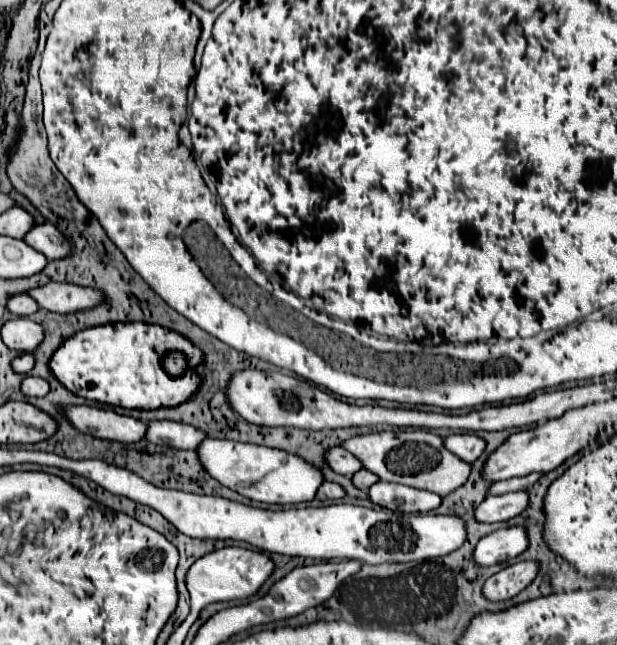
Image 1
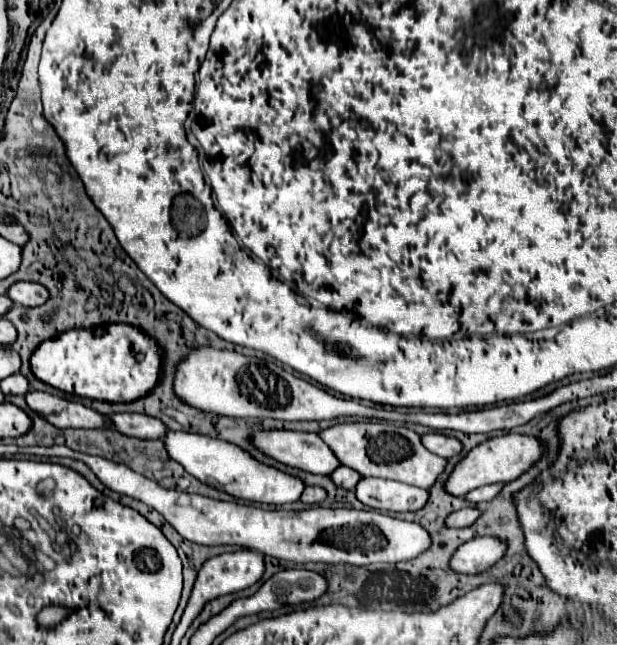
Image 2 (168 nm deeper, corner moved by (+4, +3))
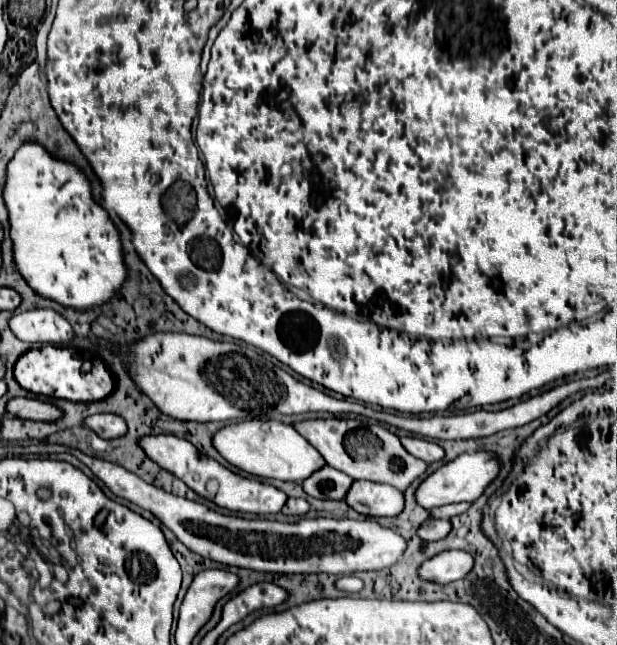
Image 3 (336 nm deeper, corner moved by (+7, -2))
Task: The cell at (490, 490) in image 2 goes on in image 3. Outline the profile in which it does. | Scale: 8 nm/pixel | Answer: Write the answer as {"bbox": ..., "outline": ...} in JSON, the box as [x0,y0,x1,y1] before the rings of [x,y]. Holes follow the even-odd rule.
{"bbox":[432,503,472,519],"outline":[[[454,503],[454,505],[436,507],[436,509],[432,509],[432,517],[436,517],[436,519],[452,519],[454,515],[460,515],[460,513],[468,511],[470,505],[472,503]]]}

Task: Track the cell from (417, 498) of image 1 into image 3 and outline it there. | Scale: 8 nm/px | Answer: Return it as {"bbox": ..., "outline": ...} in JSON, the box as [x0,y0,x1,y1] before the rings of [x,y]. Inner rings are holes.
{"bbox":[346,481,404,517],"outline":[[[354,481],[346,503],[368,517],[394,517],[404,511],[404,493],[374,481]]]}

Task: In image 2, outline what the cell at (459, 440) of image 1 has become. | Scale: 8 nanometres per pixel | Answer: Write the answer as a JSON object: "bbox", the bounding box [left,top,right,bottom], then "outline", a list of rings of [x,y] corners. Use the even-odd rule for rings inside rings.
{"bbox":[421,434,461,458],"outline":[[[423,434],[421,436],[421,444],[431,450],[433,454],[439,454],[441,458],[451,458],[455,454],[461,452],[461,442],[457,442],[457,438],[449,438],[443,434]]]}

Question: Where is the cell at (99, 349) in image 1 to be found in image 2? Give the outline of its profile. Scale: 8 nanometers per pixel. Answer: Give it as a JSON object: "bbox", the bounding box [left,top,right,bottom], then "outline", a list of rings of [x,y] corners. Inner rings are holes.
{"bbox":[29,326,159,402],"outline":[[[99,326],[99,330],[69,330],[39,344],[29,360],[41,382],[81,398],[133,402],[155,386],[159,376],[159,346],[135,326]]]}

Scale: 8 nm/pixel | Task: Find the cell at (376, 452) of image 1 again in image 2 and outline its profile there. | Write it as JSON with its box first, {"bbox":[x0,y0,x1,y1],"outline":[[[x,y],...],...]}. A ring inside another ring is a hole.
{"bbox":[319,420,445,488],"outline":[[[387,420],[381,422],[345,422],[329,426],[319,432],[321,440],[333,450],[343,466],[357,470],[361,476],[389,478],[419,488],[429,488],[437,476],[445,470],[445,460],[431,454],[421,442],[419,434],[409,428],[393,426]]]}

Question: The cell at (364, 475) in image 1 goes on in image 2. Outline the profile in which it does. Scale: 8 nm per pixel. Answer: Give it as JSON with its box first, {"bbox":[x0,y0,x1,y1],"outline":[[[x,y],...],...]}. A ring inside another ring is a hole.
{"bbox":[329,466,361,490],"outline":[[[339,466],[337,470],[333,470],[333,472],[329,474],[329,478],[335,482],[335,486],[345,488],[345,490],[353,490],[355,484],[361,480],[361,474],[357,474],[357,472],[351,470],[351,468]]]}

